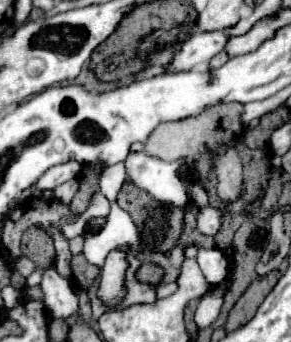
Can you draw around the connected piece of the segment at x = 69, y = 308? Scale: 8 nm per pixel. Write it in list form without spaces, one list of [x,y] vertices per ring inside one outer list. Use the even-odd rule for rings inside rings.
[[[49,268],[43,272],[44,305],[50,317],[53,319],[65,319],[77,312],[78,298],[75,296],[73,282],[69,278],[63,278],[55,272],[55,268]]]

